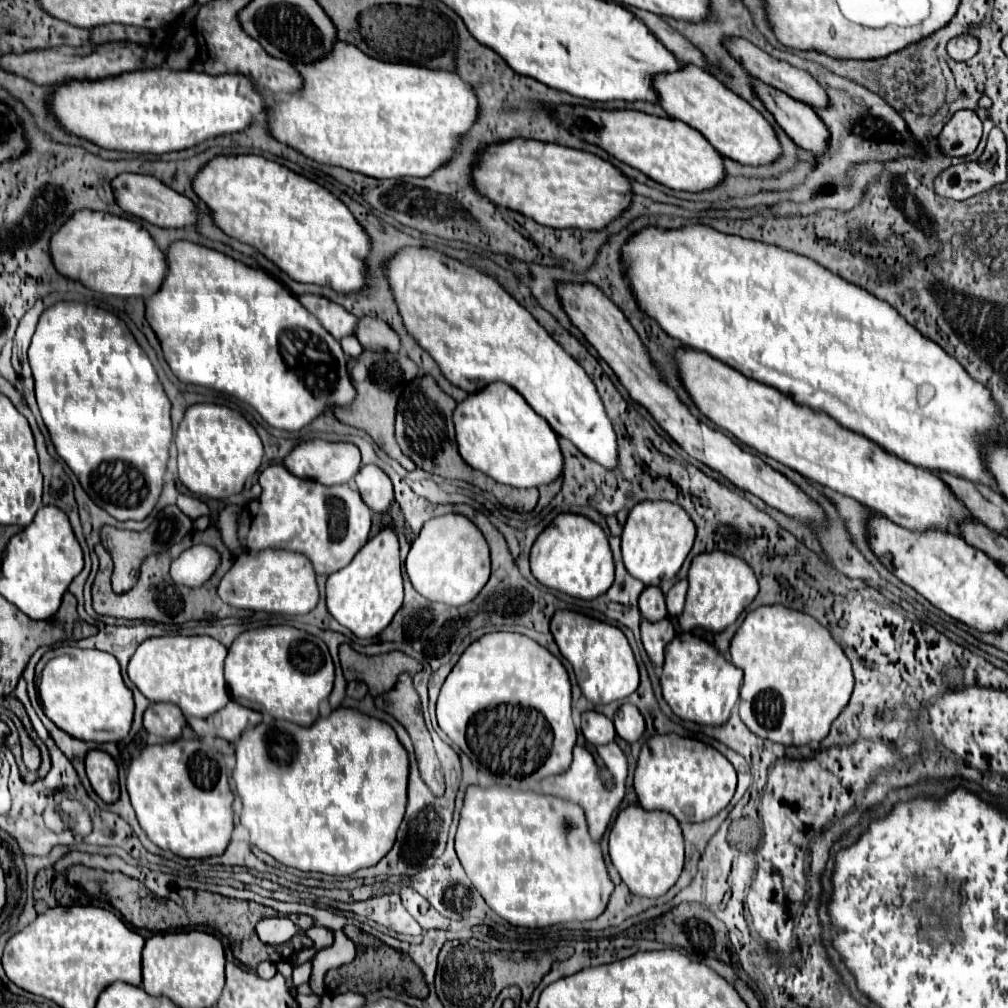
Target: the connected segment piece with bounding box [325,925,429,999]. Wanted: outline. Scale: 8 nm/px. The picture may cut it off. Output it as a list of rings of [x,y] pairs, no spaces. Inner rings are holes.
[[[347,925],[343,931],[349,935],[349,939],[353,939],[353,943],[357,947],[357,957],[355,957],[353,963],[331,969],[325,975],[325,991],[329,995],[341,995],[341,993],[347,993],[347,991],[363,993],[363,995],[367,995],[367,993],[391,995],[391,997],[395,993],[395,995],[409,995],[409,997],[417,997],[417,999],[425,999],[429,995],[423,971],[421,971],[421,977],[419,977],[419,967],[413,963],[413,959],[407,953],[385,947],[383,941],[379,941],[377,937],[361,931],[355,925]]]

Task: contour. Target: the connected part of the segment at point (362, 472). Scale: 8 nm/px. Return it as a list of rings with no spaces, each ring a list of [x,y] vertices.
[[[363,465],[359,469],[359,475],[355,475],[355,483],[361,499],[371,511],[383,513],[391,507],[393,485],[391,479],[387,479],[387,475],[377,465]]]

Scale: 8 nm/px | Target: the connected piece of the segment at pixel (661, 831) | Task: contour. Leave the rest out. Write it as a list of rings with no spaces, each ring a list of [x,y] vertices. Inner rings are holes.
[[[629,805],[617,813],[610,827],[609,855],[633,895],[661,897],[675,885],[683,869],[683,835],[679,821],[665,811],[647,811],[641,805]]]

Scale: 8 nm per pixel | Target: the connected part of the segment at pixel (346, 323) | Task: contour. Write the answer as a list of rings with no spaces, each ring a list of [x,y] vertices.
[[[311,293],[299,295],[299,301],[303,303],[303,307],[307,307],[307,311],[311,311],[323,323],[323,327],[335,339],[343,339],[343,337],[355,333],[357,317],[351,315],[343,305],[329,301],[327,297],[311,295]]]

